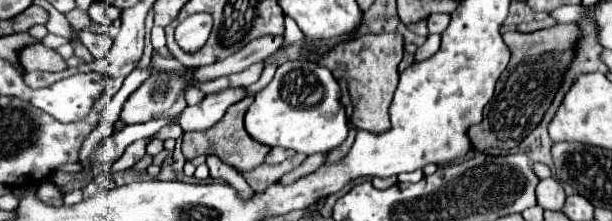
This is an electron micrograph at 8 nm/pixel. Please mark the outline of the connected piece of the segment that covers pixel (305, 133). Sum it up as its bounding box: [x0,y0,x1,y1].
[245,60,347,154]

